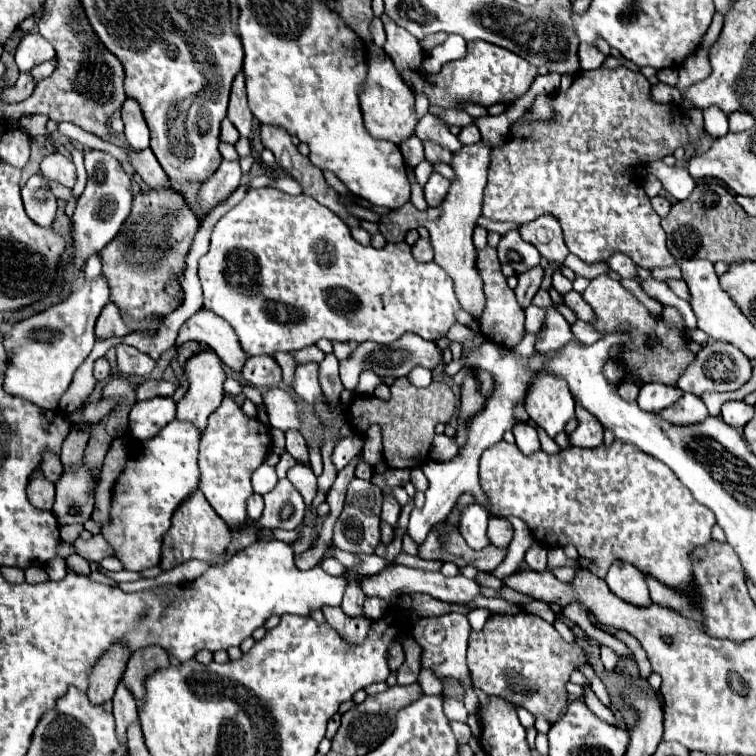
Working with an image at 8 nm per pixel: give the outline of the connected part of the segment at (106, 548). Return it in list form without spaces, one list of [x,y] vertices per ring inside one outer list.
[[[96,536],[90,538],[90,540],[78,538],[78,540],[74,542],[74,546],[76,546],[76,550],[78,550],[82,556],[86,556],[86,558],[90,558],[90,560],[94,560],[94,562],[100,562],[102,558],[114,556],[114,548],[108,544],[106,538],[96,538]]]

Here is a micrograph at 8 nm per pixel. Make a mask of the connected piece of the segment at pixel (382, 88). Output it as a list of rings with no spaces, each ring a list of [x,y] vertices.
[[[380,56],[370,62],[368,76],[360,92],[360,108],[364,114],[364,126],[374,138],[400,144],[404,138],[414,134],[416,128],[414,94],[412,90],[408,90],[408,86],[404,86],[404,82],[400,82],[400,74],[388,56]]]

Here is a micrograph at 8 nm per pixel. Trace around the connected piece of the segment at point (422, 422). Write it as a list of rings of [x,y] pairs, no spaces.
[[[406,376],[396,378],[396,382],[390,386],[390,392],[390,400],[356,396],[348,408],[348,424],[356,428],[356,432],[366,432],[368,424],[380,424],[386,464],[390,468],[420,468],[430,454],[434,426],[440,422],[448,424],[454,416],[456,396],[444,382],[432,382],[426,388],[416,388]]]

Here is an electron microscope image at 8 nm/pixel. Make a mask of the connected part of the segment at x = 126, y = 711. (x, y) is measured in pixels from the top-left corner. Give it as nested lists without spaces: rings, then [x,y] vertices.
[[[120,680],[112,702],[114,702],[114,718],[116,718],[118,734],[120,734],[120,738],[126,740],[126,728],[128,728],[130,722],[138,720],[138,714],[136,714],[136,698],[128,690],[124,680]]]

